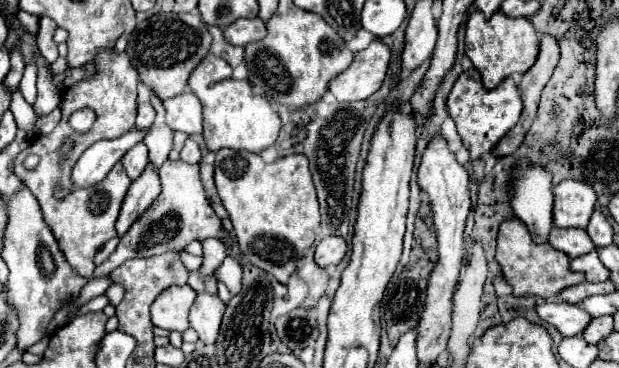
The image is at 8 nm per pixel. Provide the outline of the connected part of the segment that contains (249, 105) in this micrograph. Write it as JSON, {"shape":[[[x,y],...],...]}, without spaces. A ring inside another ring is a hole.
{"shape":[[[204,57],[204,63],[200,63],[200,67],[192,71],[192,75],[188,79],[188,87],[202,103],[202,113],[204,113],[202,137],[204,137],[206,149],[210,153],[216,153],[224,147],[228,147],[232,151],[260,153],[262,149],[274,145],[278,131],[280,131],[280,117],[264,97],[252,93],[248,79],[236,81],[236,79],[228,77],[228,79],[210,81],[208,57]]]}

